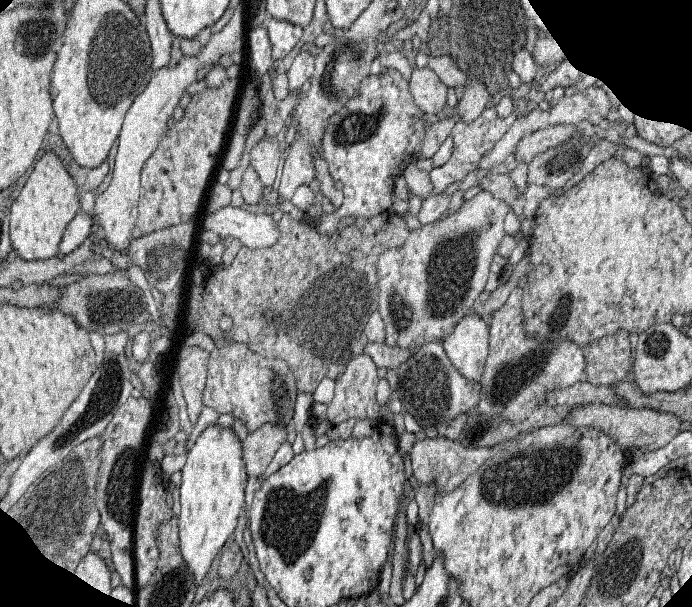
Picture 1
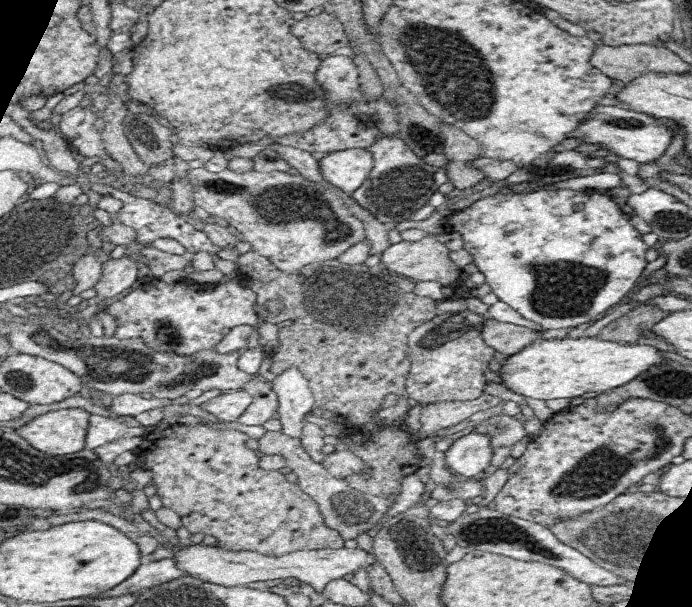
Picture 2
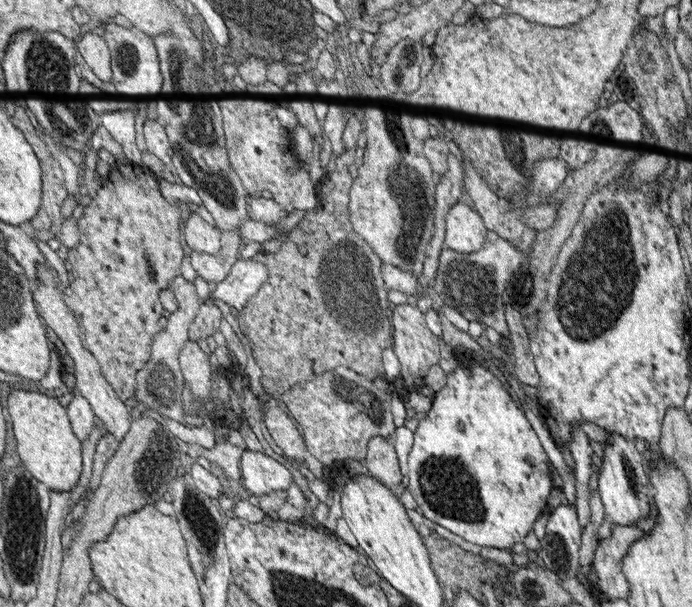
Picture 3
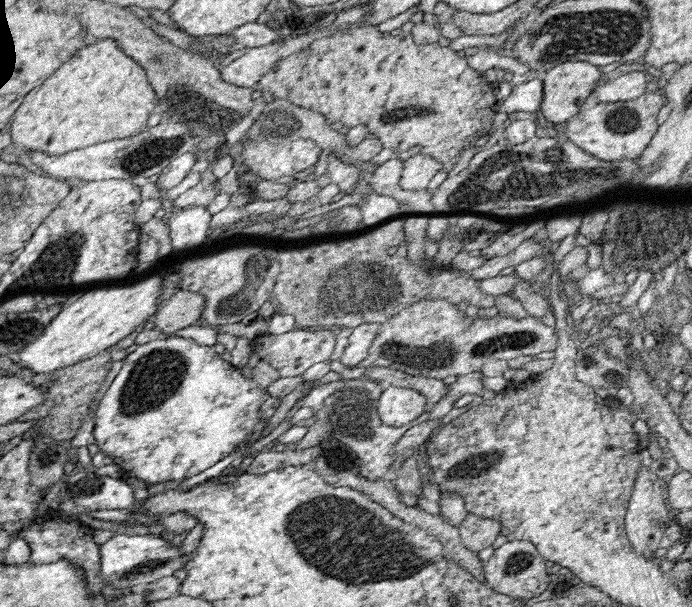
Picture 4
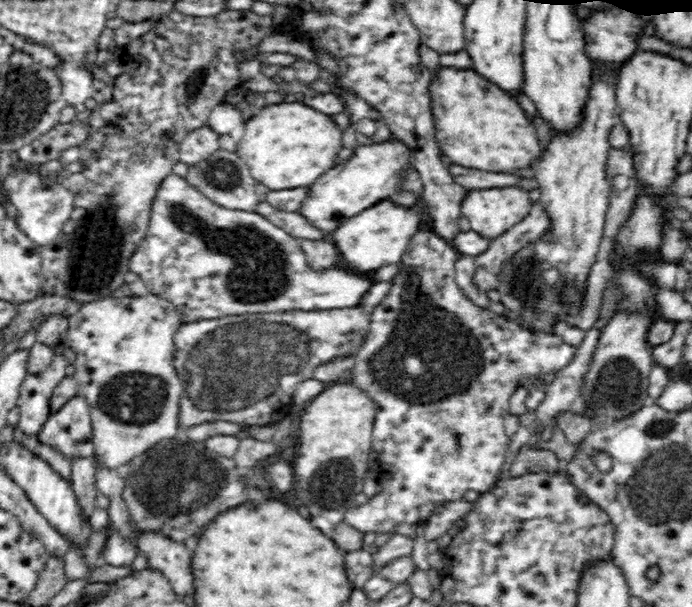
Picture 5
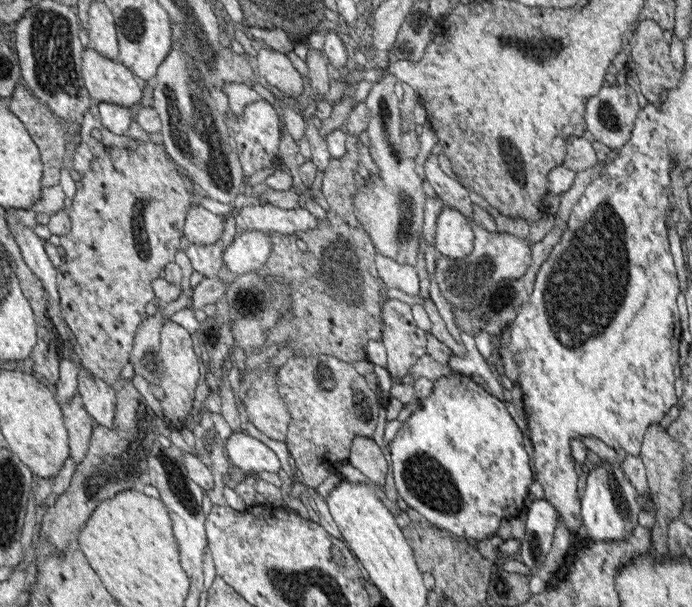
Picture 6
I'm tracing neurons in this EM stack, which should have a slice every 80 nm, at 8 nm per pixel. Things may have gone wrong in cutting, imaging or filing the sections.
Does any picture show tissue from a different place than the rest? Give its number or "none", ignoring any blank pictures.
5

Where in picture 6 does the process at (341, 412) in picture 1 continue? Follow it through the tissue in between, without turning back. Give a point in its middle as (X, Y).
(406, 343)

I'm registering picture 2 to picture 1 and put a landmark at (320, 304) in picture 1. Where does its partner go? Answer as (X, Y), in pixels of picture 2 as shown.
(351, 314)

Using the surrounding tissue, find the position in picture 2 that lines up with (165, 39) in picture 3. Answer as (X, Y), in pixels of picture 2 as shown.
(18, 343)

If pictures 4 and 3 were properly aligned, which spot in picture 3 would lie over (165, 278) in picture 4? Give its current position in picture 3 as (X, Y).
(352, 479)

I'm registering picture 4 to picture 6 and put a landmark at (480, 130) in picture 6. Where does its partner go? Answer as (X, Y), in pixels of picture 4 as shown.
(507, 432)

